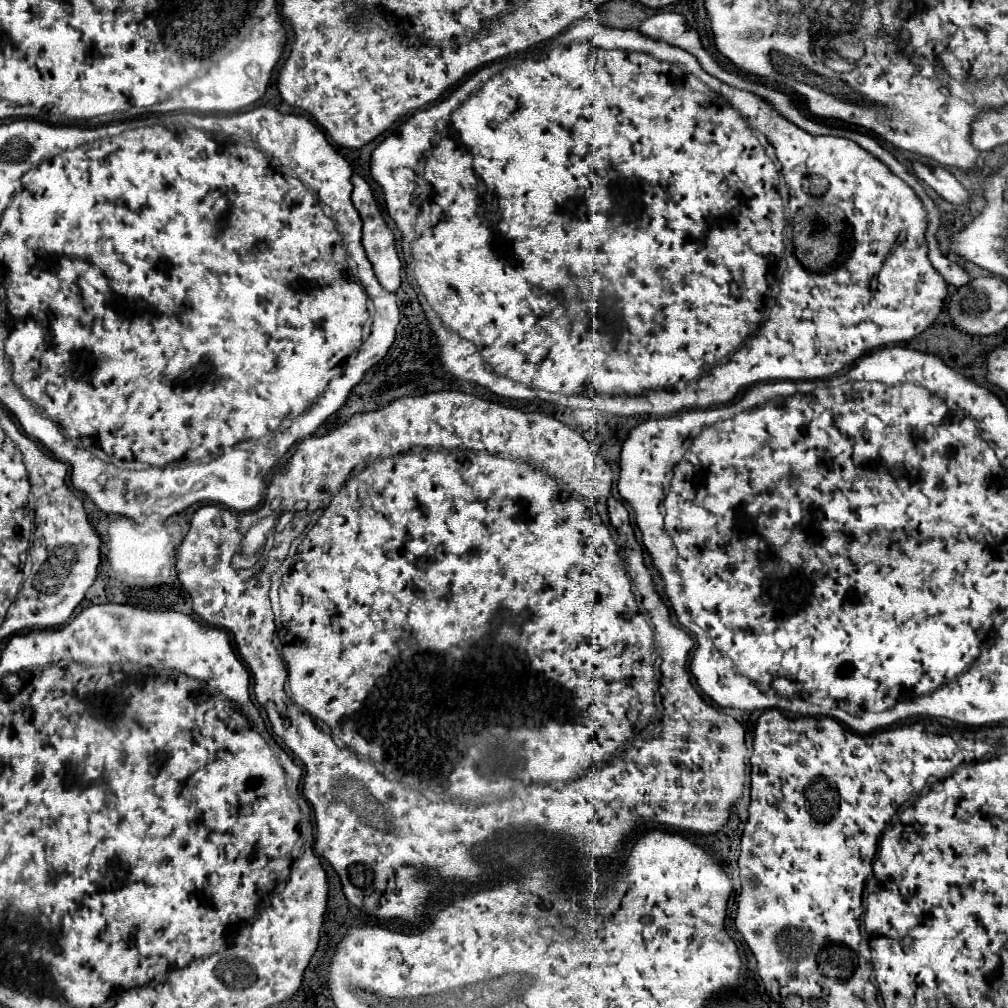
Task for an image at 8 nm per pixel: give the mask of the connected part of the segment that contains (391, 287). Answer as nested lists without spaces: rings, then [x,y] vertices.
[[[352,176],[352,184],[354,184],[354,192],[352,192],[352,202],[354,202],[354,208],[358,210],[358,214],[362,216],[362,222],[364,222],[364,228],[362,228],[362,246],[366,250],[366,256],[368,260],[372,262],[372,268],[374,268],[374,274],[378,278],[378,282],[388,290],[388,292],[396,292],[400,288],[400,270],[402,270],[402,262],[398,258],[398,250],[396,250],[396,240],[394,240],[394,234],[392,230],[386,226],[380,210],[378,210],[378,204],[372,196],[372,190],[368,186],[368,182],[360,176]]]

